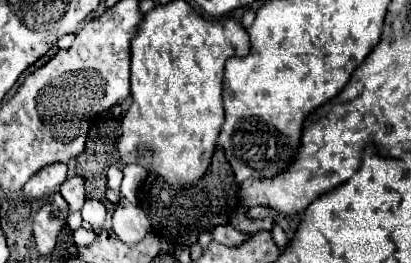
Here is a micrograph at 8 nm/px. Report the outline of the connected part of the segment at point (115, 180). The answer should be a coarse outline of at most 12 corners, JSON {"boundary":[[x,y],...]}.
{"boundary":[[116,166],[107,171],[107,187],[120,191],[123,172]]}

